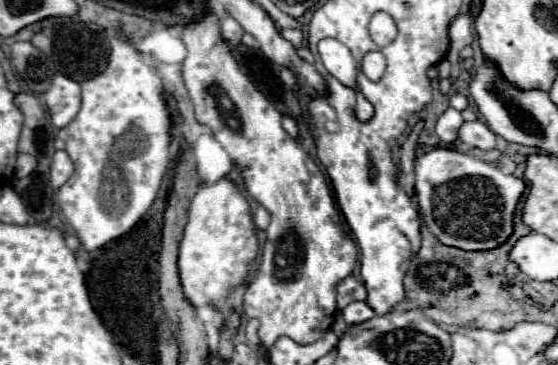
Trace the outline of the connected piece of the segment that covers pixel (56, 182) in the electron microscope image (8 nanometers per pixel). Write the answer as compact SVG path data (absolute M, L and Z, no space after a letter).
M56 151L54 159L52 159L52 167L50 167L52 187L60 189L60 185L64 185L68 181L72 171L74 171L74 165L72 165L70 157L66 155L66 151Z

